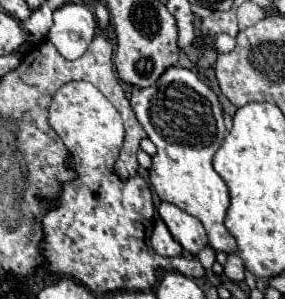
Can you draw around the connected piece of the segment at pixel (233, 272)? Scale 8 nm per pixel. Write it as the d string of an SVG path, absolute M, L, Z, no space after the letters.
M228 254L228 262L224 264L224 274L234 282L244 280L244 264L238 254Z

